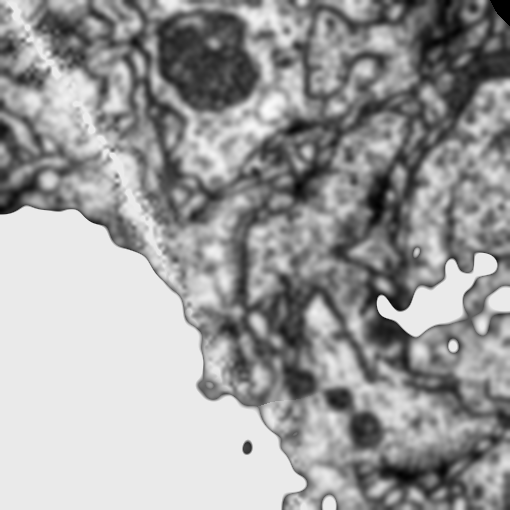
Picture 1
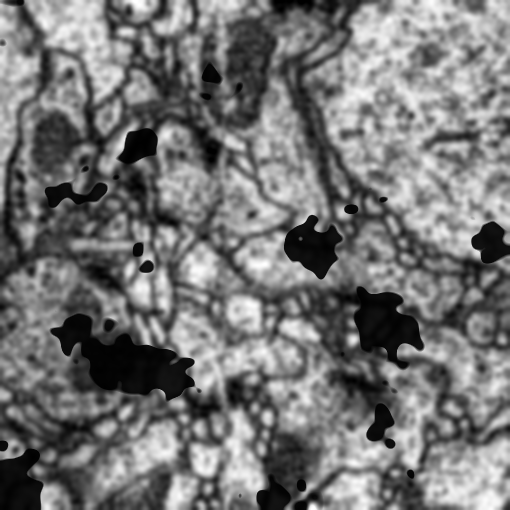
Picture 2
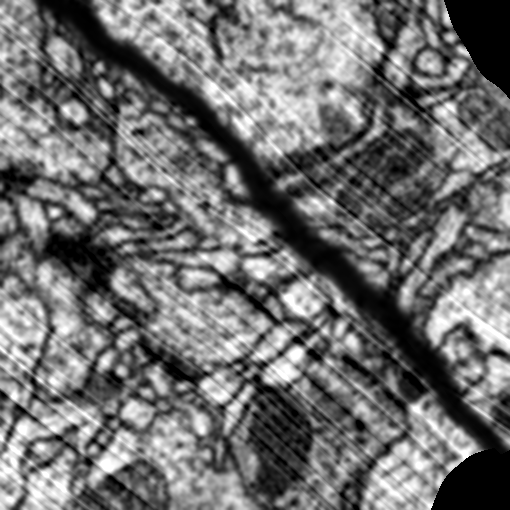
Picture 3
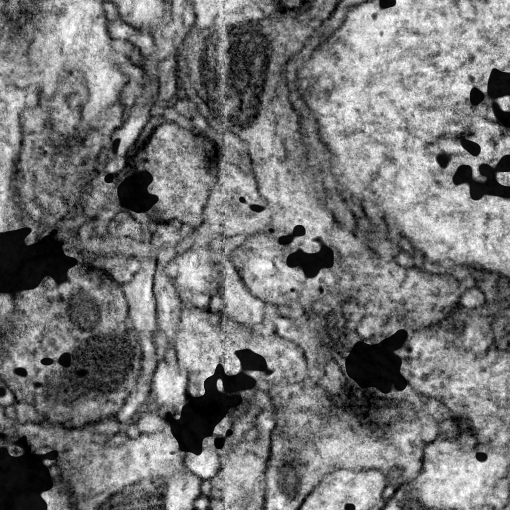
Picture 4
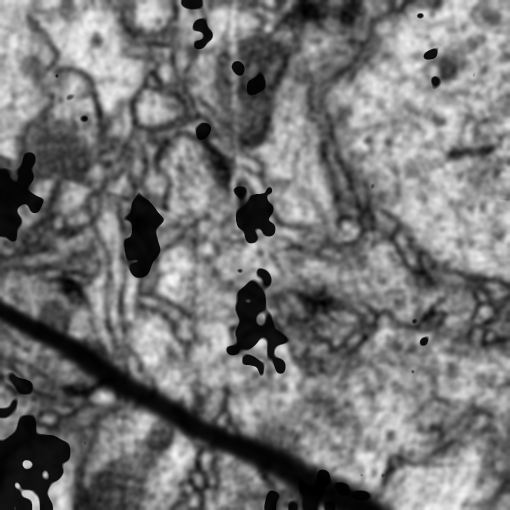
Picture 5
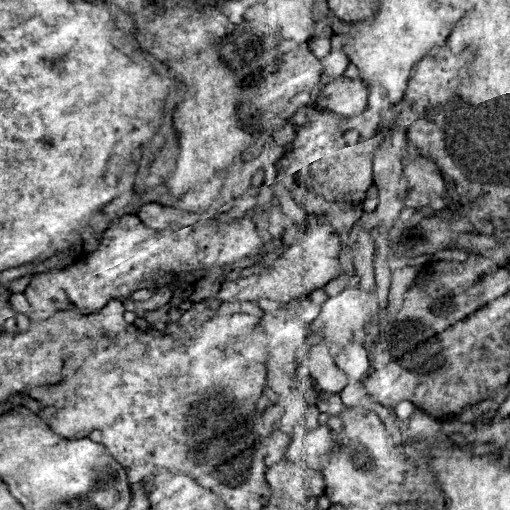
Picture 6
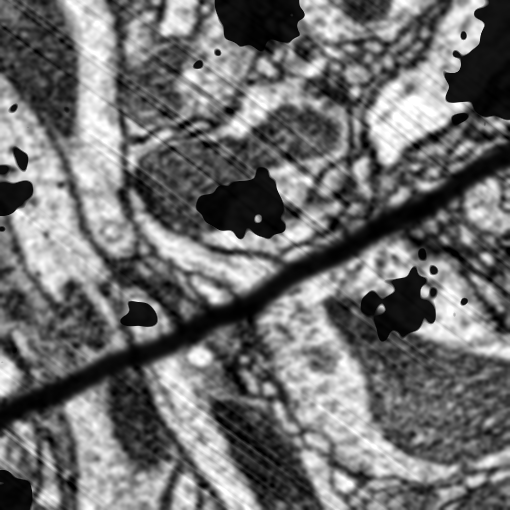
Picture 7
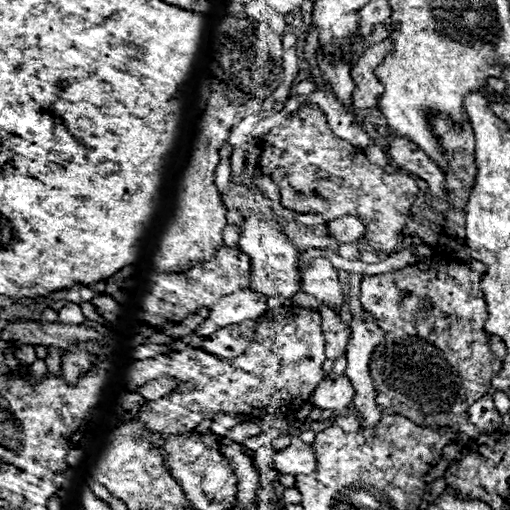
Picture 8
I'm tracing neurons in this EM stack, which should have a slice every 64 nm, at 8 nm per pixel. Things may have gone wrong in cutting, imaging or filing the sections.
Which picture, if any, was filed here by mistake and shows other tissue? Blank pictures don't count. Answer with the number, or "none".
7

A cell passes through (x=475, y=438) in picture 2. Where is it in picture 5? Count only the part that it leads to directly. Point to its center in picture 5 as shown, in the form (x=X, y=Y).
(x=481, y=423)

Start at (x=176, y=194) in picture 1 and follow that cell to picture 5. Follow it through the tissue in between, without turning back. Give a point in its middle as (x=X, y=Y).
(x=185, y=329)

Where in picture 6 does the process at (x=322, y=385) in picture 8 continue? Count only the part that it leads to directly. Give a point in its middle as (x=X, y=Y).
(x=353, y=359)

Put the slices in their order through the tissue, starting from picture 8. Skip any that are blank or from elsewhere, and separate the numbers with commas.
8, 3, 4, 2, 5, 6, 1

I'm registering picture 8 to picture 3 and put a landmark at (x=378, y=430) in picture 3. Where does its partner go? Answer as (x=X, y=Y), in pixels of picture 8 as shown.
(x=468, y=287)

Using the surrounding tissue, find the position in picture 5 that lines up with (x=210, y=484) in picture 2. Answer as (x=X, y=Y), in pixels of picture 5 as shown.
(x=207, y=453)

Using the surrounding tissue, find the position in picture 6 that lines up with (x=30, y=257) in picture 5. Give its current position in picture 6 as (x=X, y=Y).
(x=464, y=237)

